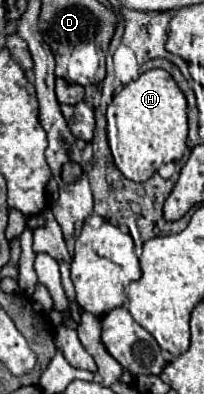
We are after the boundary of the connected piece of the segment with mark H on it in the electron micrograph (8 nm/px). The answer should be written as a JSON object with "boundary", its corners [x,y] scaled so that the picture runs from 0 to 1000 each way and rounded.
{"boundary":[[[735,175],[598,221],[529,266],[529,363],[569,424],[637,459],[735,454],[784,419],[892,404],[922,353],[912,246],[804,175]]]}

